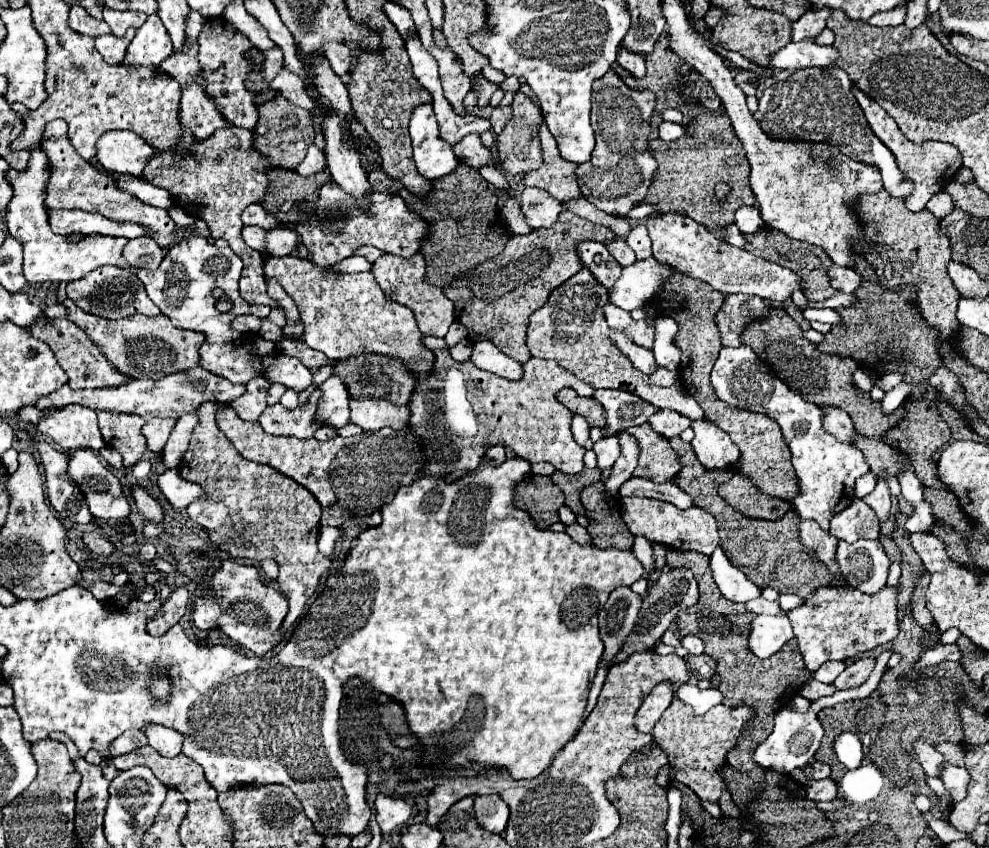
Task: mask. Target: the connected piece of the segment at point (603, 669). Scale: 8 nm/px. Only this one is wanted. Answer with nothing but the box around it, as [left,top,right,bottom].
[583,587,643,722]

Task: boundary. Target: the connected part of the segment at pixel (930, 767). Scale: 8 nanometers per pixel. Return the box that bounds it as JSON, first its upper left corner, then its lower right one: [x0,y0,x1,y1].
[915,741,943,777]

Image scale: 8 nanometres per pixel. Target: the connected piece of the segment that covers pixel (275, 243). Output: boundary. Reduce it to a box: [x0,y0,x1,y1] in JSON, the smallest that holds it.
[265,229,299,255]

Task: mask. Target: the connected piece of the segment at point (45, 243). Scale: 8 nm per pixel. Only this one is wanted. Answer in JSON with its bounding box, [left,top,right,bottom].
[7,161,128,283]

